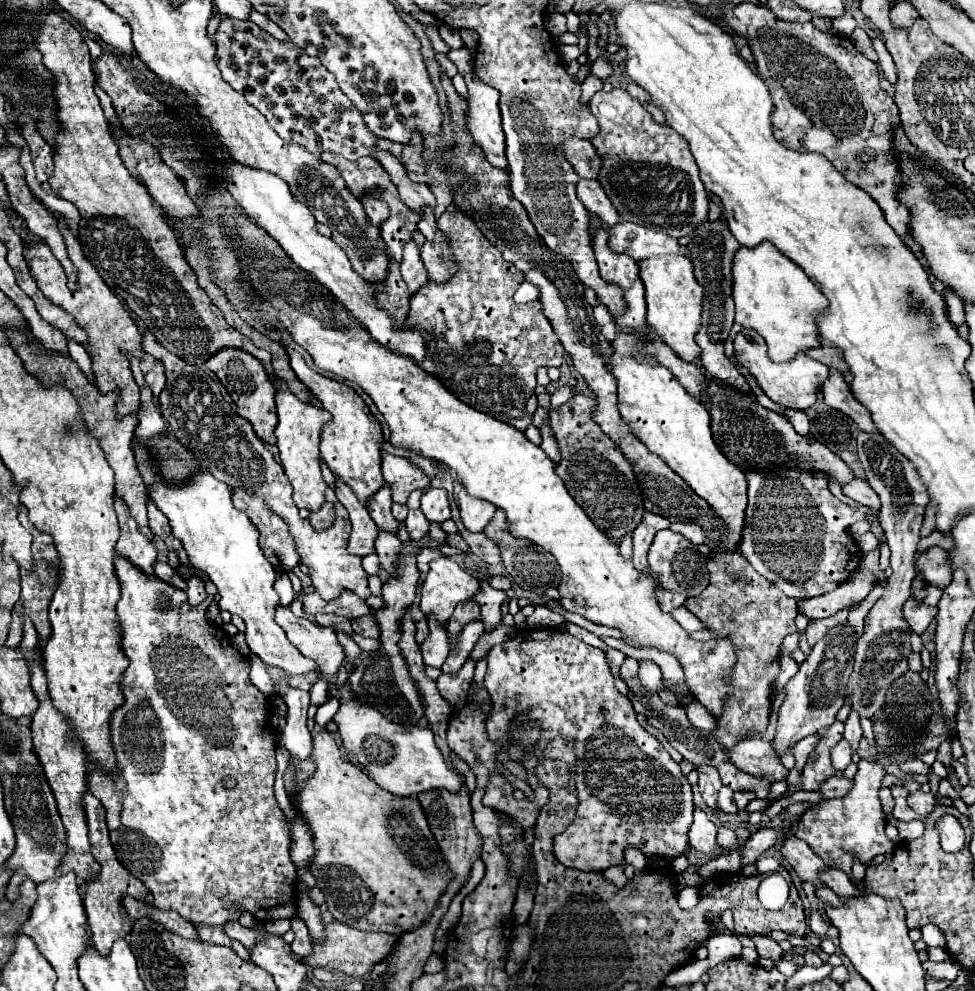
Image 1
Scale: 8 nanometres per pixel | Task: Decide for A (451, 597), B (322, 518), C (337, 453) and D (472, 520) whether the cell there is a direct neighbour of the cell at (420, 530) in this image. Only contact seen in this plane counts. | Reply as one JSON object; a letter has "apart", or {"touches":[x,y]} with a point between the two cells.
{"A":"apart","B":"apart","C":"apart","D":"apart"}

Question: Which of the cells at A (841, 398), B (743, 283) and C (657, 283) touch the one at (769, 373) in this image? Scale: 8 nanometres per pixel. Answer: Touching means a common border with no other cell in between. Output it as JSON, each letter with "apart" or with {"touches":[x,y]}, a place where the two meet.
{"A":{"touches":[824,381]},"B":{"touches":[766,347]},"C":"apart"}

